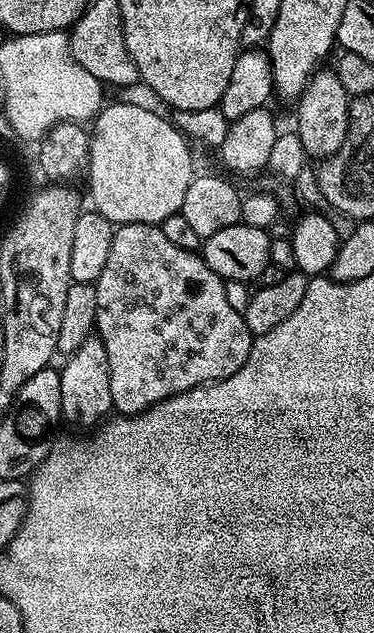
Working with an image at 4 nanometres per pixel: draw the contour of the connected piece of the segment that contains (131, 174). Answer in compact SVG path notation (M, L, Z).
M115 101L103 106L94 116L90 131L88 176L93 210L111 221L161 221L179 214L184 205L184 193L188 193L188 185L196 174L189 145L186 135L165 115L156 116L139 106Z

